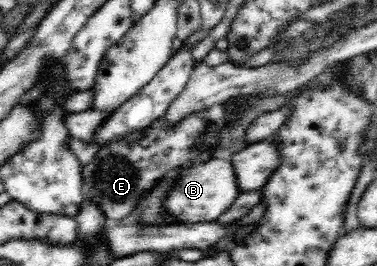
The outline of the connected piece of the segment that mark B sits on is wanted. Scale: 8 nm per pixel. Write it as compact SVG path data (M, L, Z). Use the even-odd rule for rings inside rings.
M208 159L180 167L176 171L170 189L162 200L162 207L169 223L177 225L209 223L223 214L239 194L230 161Z

